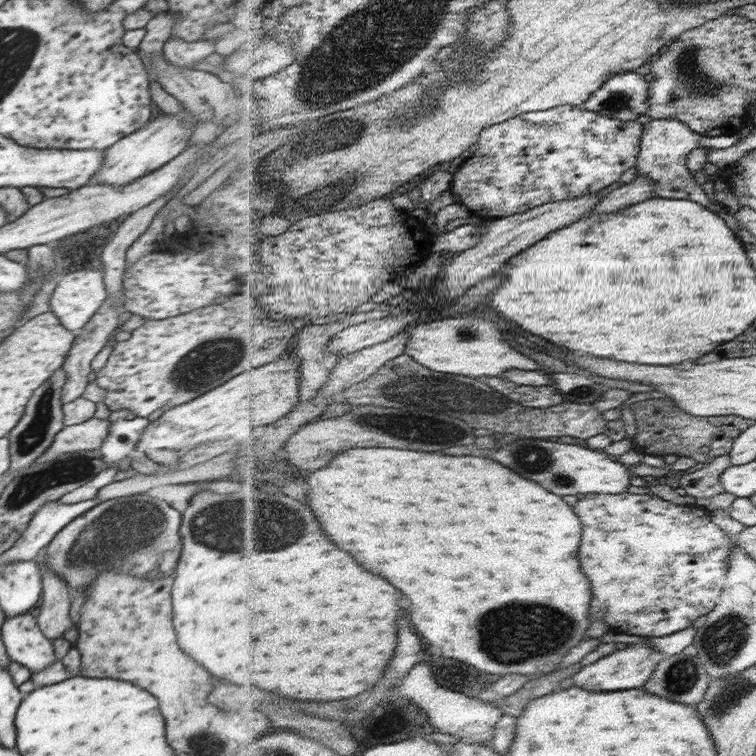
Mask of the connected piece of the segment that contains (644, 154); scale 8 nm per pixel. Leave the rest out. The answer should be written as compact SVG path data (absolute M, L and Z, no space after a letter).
M677 118L653 119L645 124L643 149L639 156L639 175L648 176L657 182L657 196L664 198L688 199L700 202L708 210L716 210L722 218L728 218L728 226L736 226L736 220L728 216L728 211L711 197L709 187L700 187L694 180L694 173L688 170L688 153L694 148L725 149L739 141L738 134L721 134L720 136L702 136L693 131L687 122Z

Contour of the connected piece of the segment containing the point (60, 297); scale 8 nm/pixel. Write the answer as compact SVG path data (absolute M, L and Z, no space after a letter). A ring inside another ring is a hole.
M103 270L64 274L50 298L50 311L72 332L78 332L107 298Z

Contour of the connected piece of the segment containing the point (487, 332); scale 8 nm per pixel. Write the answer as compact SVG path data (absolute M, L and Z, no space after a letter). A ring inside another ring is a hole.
M450 316L427 323L415 324L409 328L407 353L415 357L424 367L436 372L487 378L504 377L512 368L540 370L540 362L512 348L506 342L504 332L496 322L484 318L458 318Z

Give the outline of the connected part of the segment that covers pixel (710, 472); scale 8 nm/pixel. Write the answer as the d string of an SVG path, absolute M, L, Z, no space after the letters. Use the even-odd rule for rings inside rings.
M729 454L720 455L707 463L700 470L683 475L676 482L683 486L687 494L694 498L710 498L725 492L721 483L721 474L731 465Z

